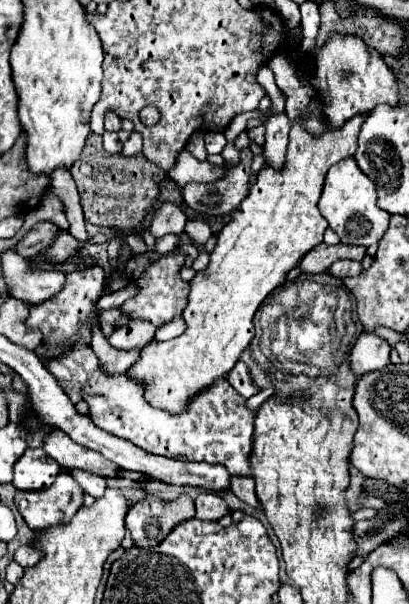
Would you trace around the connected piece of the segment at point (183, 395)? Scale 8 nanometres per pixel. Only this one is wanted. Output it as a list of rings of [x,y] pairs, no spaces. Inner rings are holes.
[[[315,93],[307,105],[307,115],[301,115],[293,119],[291,123],[291,133],[289,133],[289,145],[287,145],[287,161],[283,163],[283,169],[275,169],[265,163],[265,167],[257,173],[249,195],[243,199],[243,205],[239,205],[233,213],[233,219],[221,229],[217,237],[217,247],[211,253],[209,265],[195,273],[195,277],[189,281],[189,297],[187,297],[187,307],[183,309],[183,319],[185,319],[185,331],[183,335],[171,339],[171,341],[153,341],[147,347],[143,347],[139,361],[135,361],[129,371],[125,373],[127,377],[135,379],[139,385],[145,389],[145,399],[149,405],[163,409],[167,413],[183,413],[191,401],[203,393],[203,389],[211,387],[219,379],[227,379],[229,371],[235,367],[239,361],[239,355],[245,347],[249,347],[255,327],[253,327],[253,315],[257,307],[263,303],[263,299],[285,281],[285,275],[297,267],[299,259],[317,247],[323,241],[323,233],[329,227],[325,217],[317,209],[317,201],[321,197],[323,181],[331,165],[337,161],[355,155],[357,149],[357,137],[359,129],[365,121],[365,117],[351,117],[343,129],[331,129],[323,117],[323,101],[319,93]],[[321,113],[321,119],[325,123],[325,131],[315,137],[305,129],[305,119],[307,115]]]

